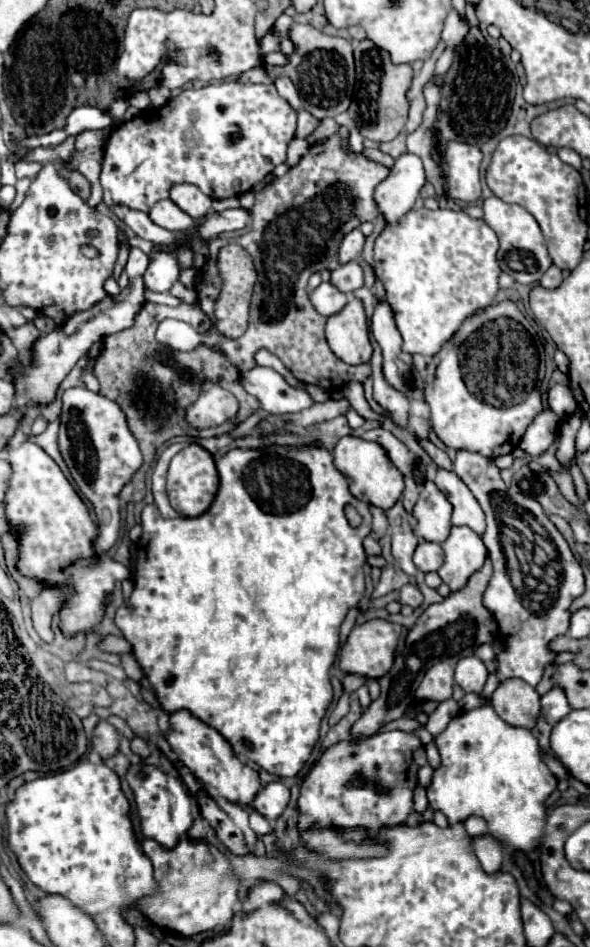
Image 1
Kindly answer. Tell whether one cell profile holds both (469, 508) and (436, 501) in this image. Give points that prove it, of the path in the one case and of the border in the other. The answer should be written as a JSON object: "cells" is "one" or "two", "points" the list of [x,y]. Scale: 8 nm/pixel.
{"cells":"two","points":[[433,481],[452,505],[452,526]]}

